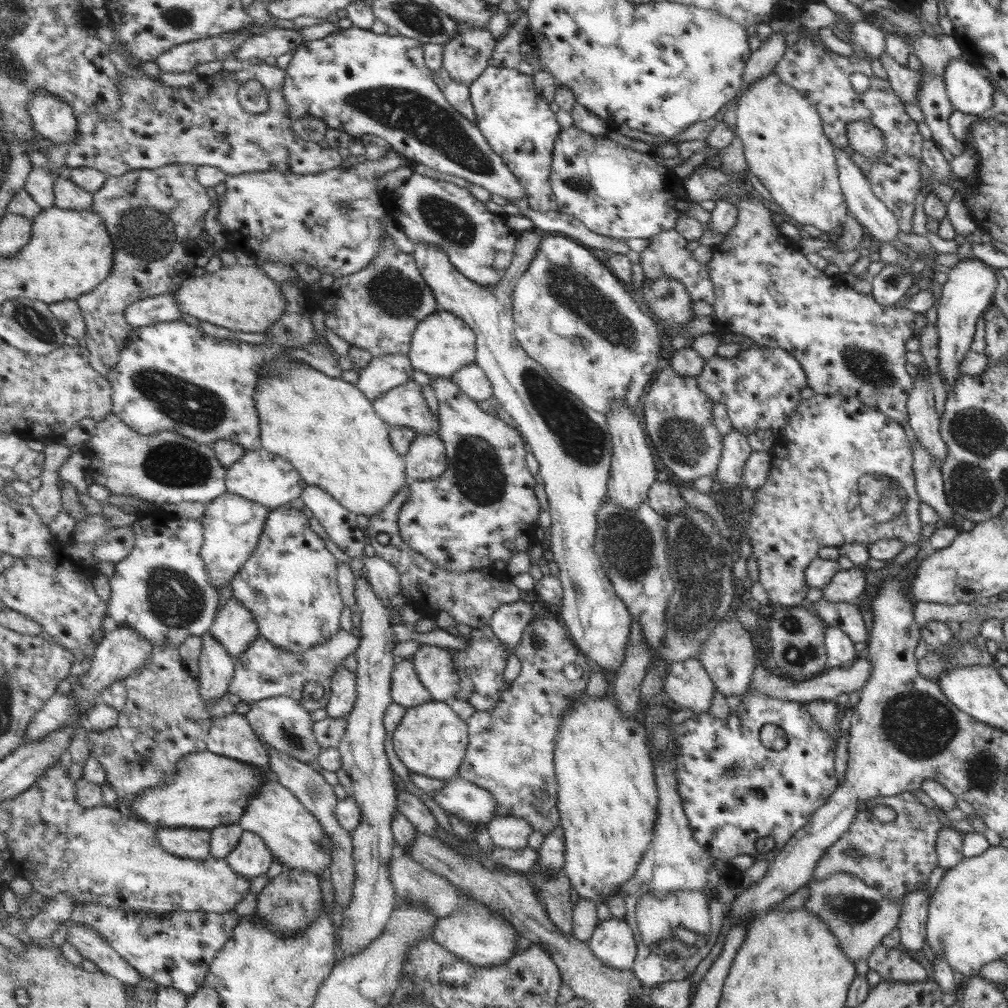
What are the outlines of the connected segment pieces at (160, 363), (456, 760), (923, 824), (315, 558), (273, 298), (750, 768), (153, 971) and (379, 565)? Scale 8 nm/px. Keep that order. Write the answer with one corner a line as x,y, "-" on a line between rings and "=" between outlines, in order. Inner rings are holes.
182,319
134,327
129,340
129,344
121,351
119,362
107,374
114,390
113,414
120,416
132,429
144,434
174,430
201,444
214,446
218,440
225,439
240,444
246,450
259,450
262,447
260,413
255,399
258,368
266,360
280,356
283,349
257,347
233,338
218,339
=
435,700
411,707
392,738
394,752
410,772
445,782
458,776
470,743
466,720
455,714
449,702
=
912,791
895,796
875,796
865,803
866,809
856,811
847,830
825,849
825,854
821,854
813,867
812,878
821,880
837,872
847,873
877,889
890,901
901,899
920,884
926,884
929,873
938,866
935,839
944,825
939,823
935,809
921,804
-
876,804
888,805
895,811
895,818
888,823
875,819
871,809
=
289,504
272,509
256,551
230,584
233,596
255,615
260,634
297,655
337,636
345,608
337,578
340,562
311,530
309,515
=
256,264
224,266
217,272
206,272
200,277
191,276
174,294
183,314
243,332
268,332
284,316
287,308
287,301
279,284
=
744,693
739,697
739,704
729,712
725,720
717,720
708,713
701,712
674,726
676,739
680,741
680,755
675,760
678,788
694,836
705,852
716,860
725,862
738,855
747,855
754,861
764,860
770,863
793,833
808,821
838,785
833,770
837,737
822,731
815,724
807,714
804,703
757,693
-
765,724
783,730
787,739
783,749
775,751
761,745
758,732
-
763,836
769,836
774,846
761,854
753,844
=
81,903
74,907
71,919
96,928
144,977
160,986
176,988
191,997
204,985
210,964
234,935
242,917
235,911
225,914
175,911
163,916
109,908
99,903
=
376,554
372,557
363,556
361,561
373,591
379,594
381,599
387,600
401,593
401,576
393,564

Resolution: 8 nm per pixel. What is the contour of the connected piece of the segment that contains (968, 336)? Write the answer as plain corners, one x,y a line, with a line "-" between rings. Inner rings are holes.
960,258
953,268
949,268
946,275
947,280
941,285
934,327
938,334
938,374
941,374
943,387
947,393
953,389
955,379
960,376
958,366
972,341
976,320
992,305
989,298
995,290
997,281
986,263
977,258

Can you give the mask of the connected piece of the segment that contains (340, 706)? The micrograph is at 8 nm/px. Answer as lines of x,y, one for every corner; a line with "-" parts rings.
341,666
334,674
332,682
332,698
325,708
328,717
347,719
354,710
358,699
358,676

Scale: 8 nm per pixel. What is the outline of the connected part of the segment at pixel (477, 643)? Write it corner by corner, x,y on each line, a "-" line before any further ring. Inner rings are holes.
489,625
473,628
469,635
473,641
471,646
462,651
453,652
452,660
455,661
458,668
464,669
474,685
467,701
475,711
488,713
493,711
497,703
500,702
502,692
505,692
512,685
512,683
505,682
505,666
507,666
507,658
510,654
505,652
500,638

